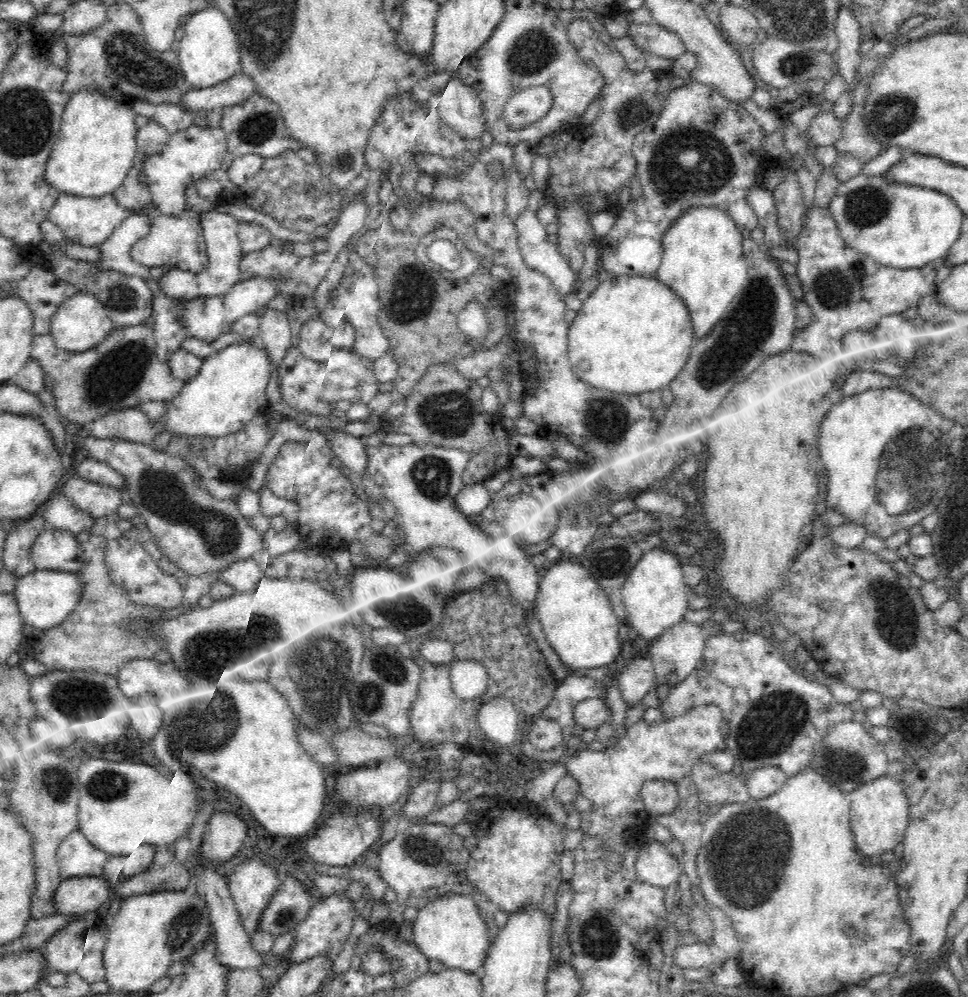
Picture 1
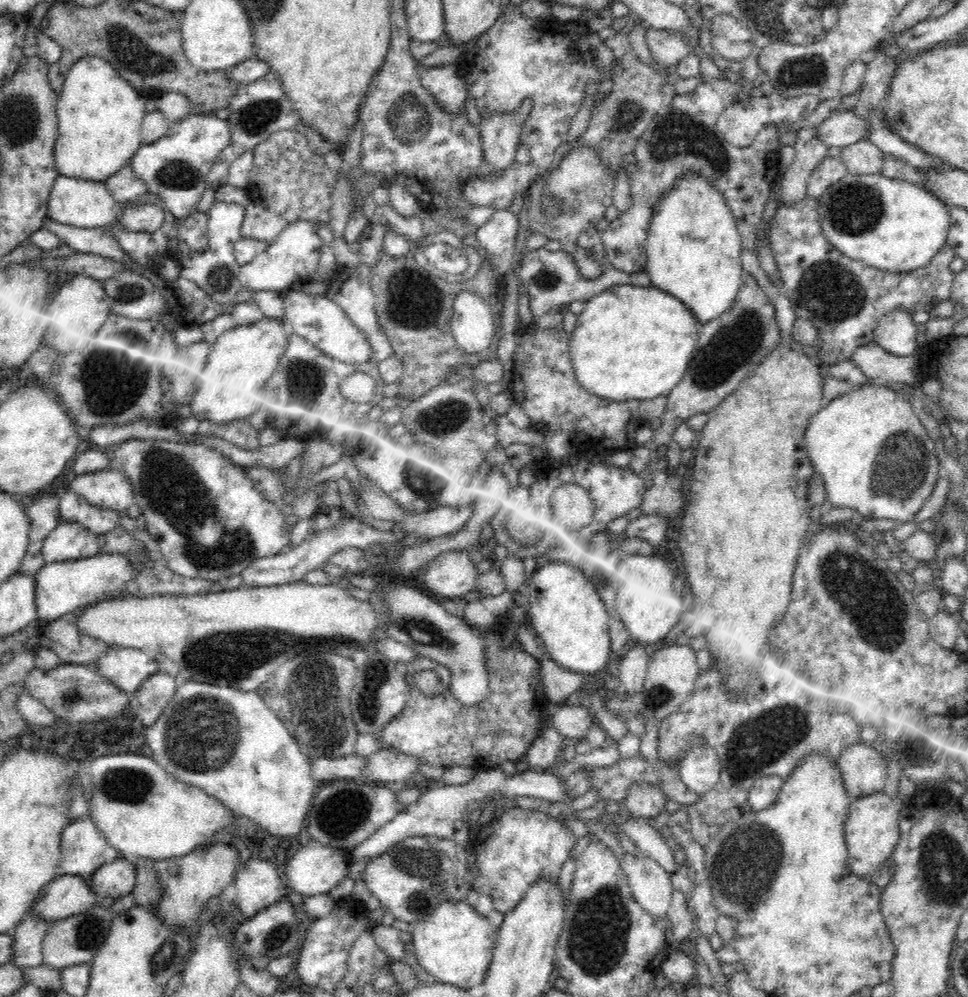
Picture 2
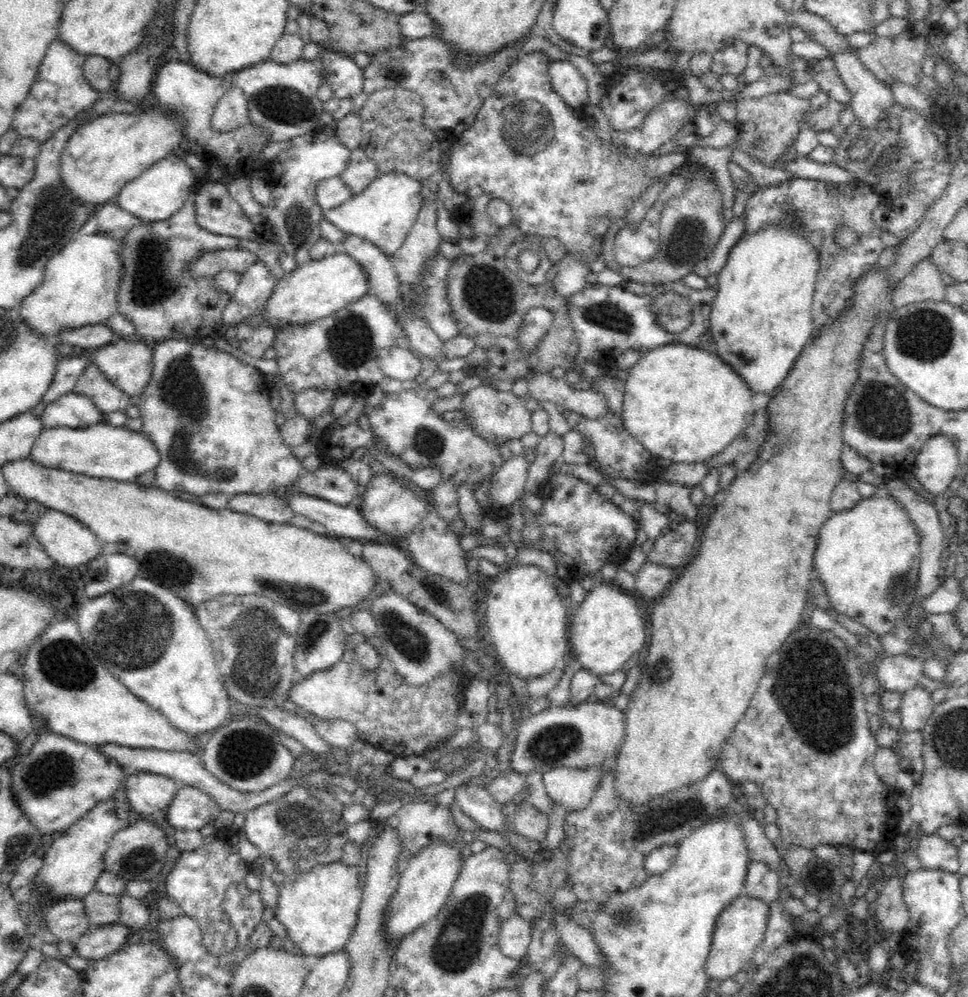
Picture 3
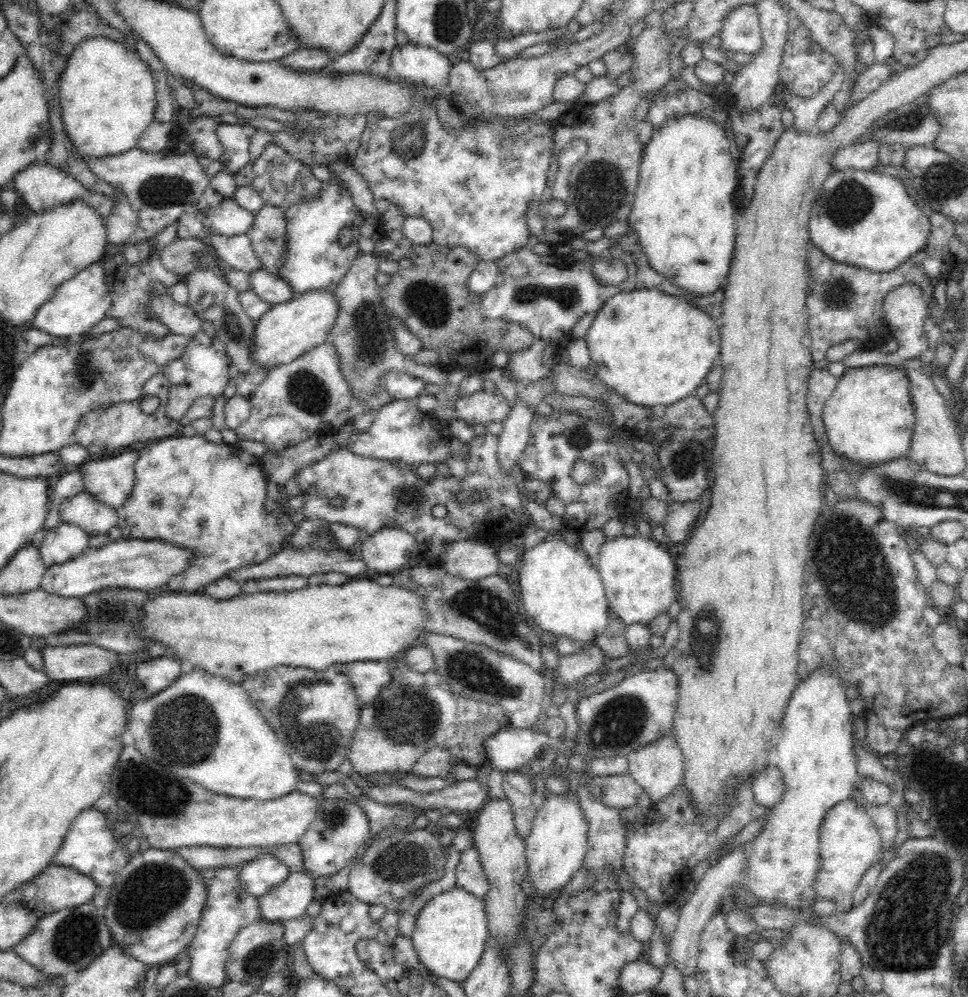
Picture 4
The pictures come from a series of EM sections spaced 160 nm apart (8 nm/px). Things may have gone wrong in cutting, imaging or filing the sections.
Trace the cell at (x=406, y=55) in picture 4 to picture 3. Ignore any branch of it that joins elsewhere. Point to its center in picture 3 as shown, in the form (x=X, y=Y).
(x=567, y=82)

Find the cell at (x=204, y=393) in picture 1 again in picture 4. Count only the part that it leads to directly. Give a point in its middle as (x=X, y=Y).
(x=288, y=331)

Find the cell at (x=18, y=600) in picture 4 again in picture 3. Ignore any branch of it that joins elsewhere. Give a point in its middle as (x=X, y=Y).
(x=196, y=552)

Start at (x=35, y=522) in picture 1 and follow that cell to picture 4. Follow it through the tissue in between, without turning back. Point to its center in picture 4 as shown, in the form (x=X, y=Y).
(x=71, y=484)

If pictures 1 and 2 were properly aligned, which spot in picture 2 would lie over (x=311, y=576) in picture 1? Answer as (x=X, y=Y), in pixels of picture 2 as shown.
(x=315, y=584)

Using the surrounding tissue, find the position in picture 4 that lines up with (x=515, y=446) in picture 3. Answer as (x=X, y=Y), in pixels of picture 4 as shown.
(x=497, y=439)

